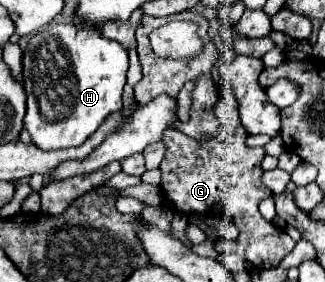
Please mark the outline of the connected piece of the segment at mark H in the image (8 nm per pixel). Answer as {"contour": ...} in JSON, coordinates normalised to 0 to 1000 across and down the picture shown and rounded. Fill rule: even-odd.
{"contour":[[[178,78],[148,85],[123,113],[111,113],[68,206],[68,277],[80,319],[80,418],[74,447],[98,482],[98,504],[123,532],[185,532],[246,518],[283,482],[308,440],[345,397],[375,383],[375,312],[388,298],[394,255],[394,184],[363,149],[345,149],[314,128],[295,92],[246,92],[234,78]]]}

